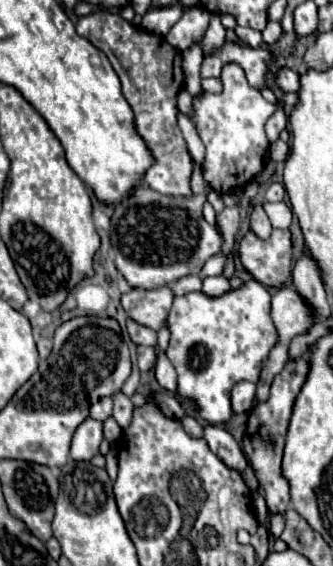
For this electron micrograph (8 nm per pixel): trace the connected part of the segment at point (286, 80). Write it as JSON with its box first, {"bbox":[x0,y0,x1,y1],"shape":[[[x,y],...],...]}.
{"bbox":[276,67,298,93],"shape":[[[280,67],[276,71],[276,87],[284,93],[298,91],[298,73],[290,67]]]}

